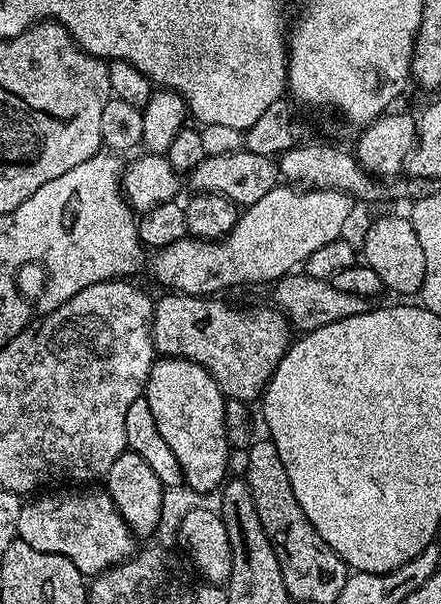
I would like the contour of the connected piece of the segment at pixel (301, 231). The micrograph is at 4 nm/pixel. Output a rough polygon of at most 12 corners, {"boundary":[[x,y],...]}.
{"boundary":[[278,184],[220,239],[156,250],[170,290],[276,282],[338,240],[350,198]]}

